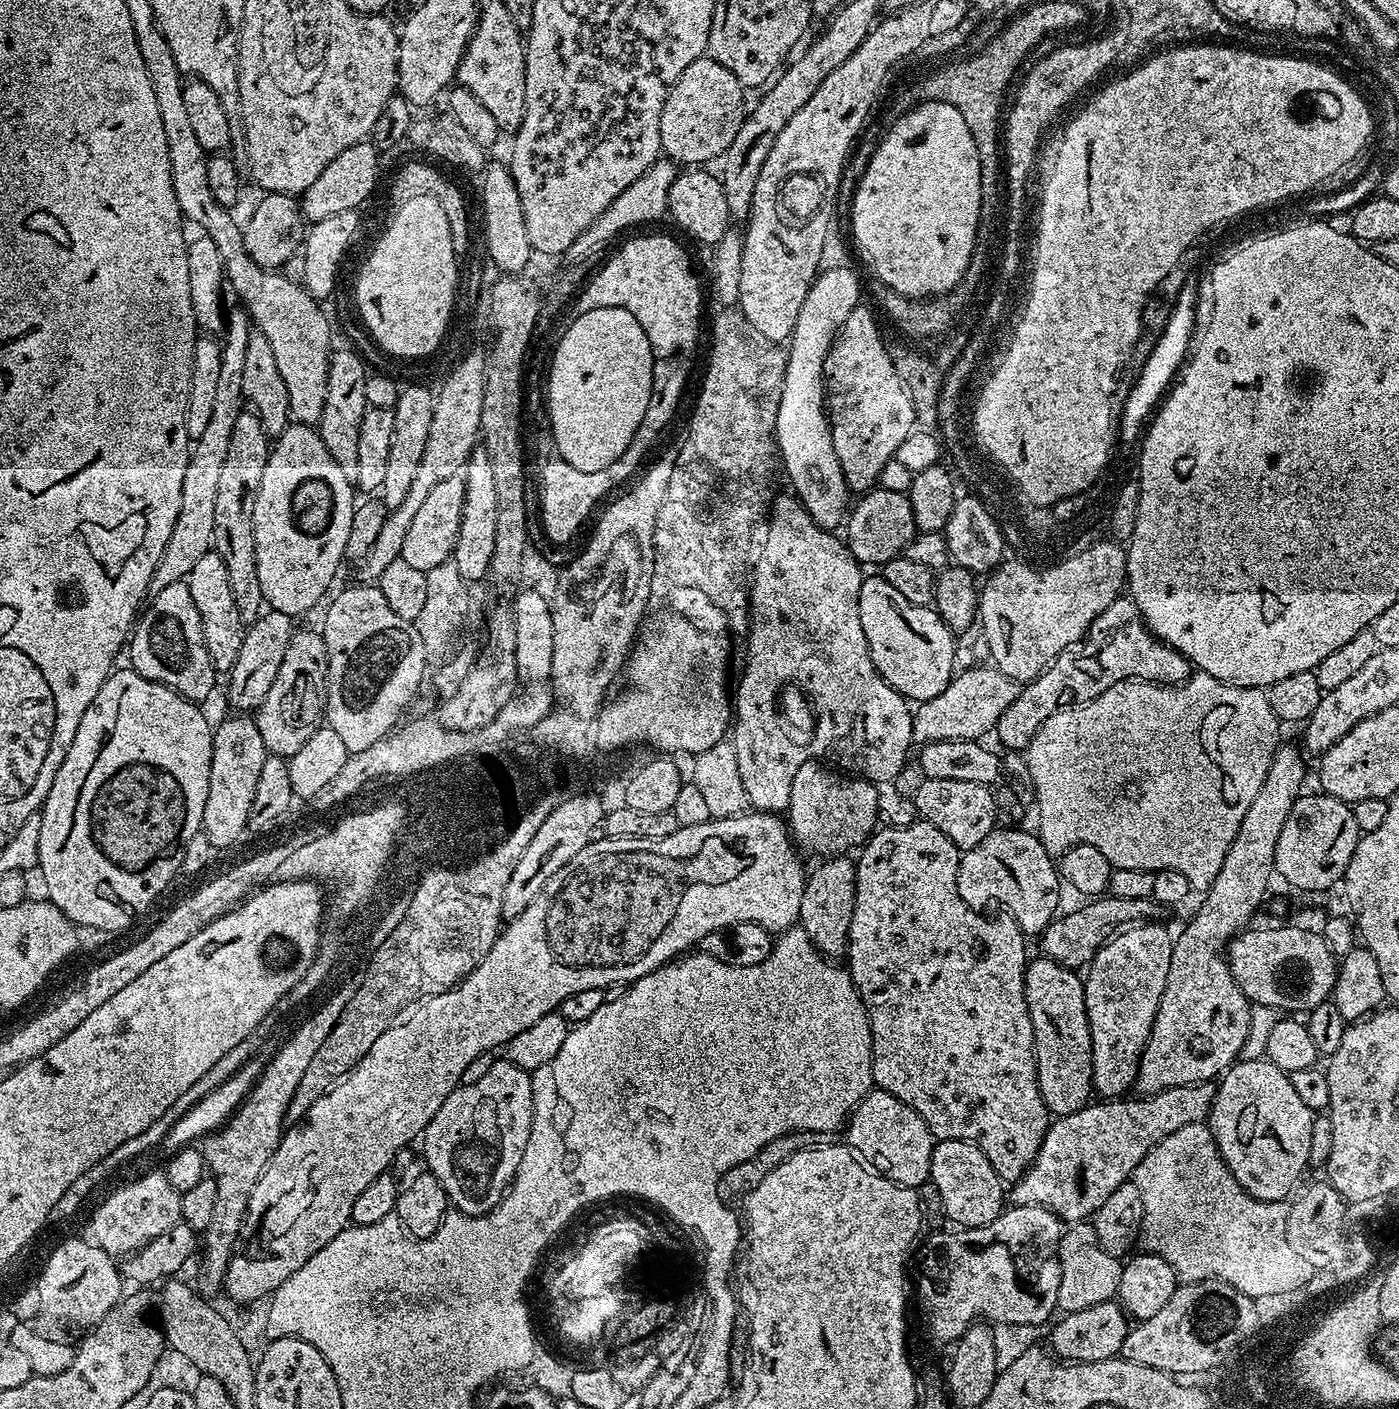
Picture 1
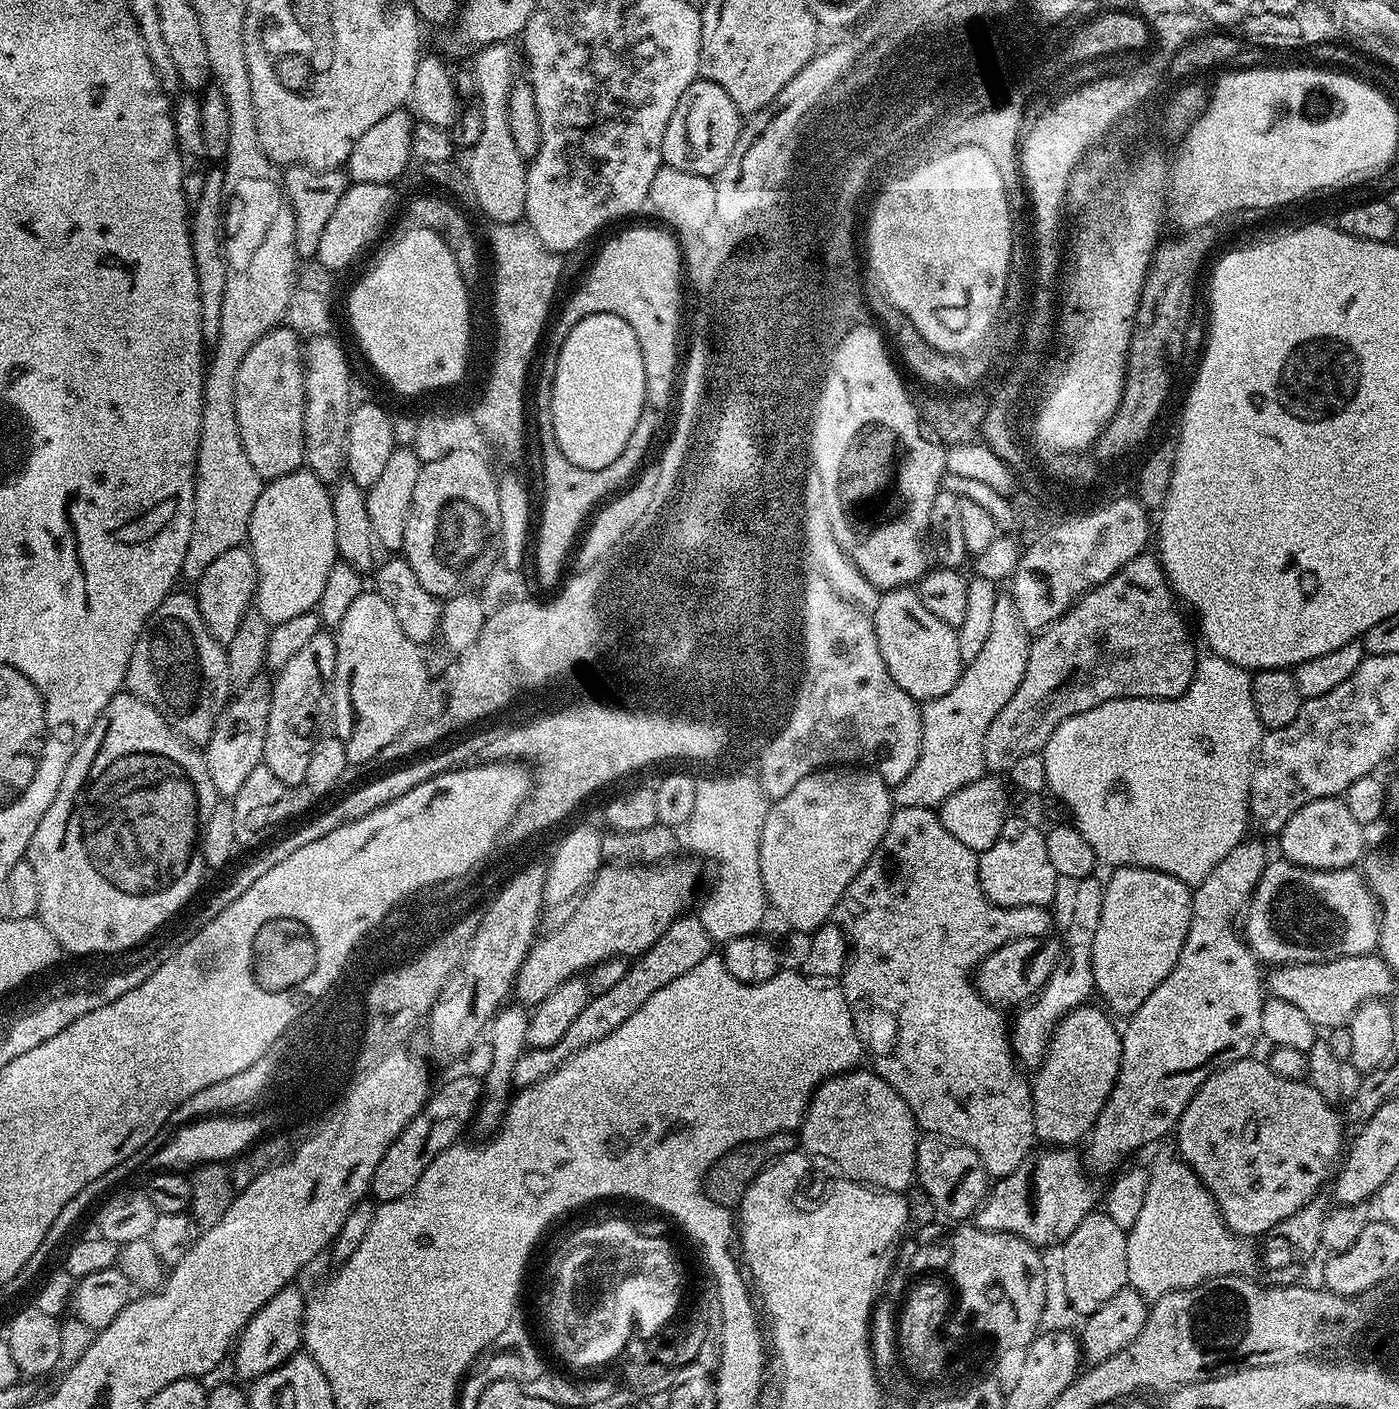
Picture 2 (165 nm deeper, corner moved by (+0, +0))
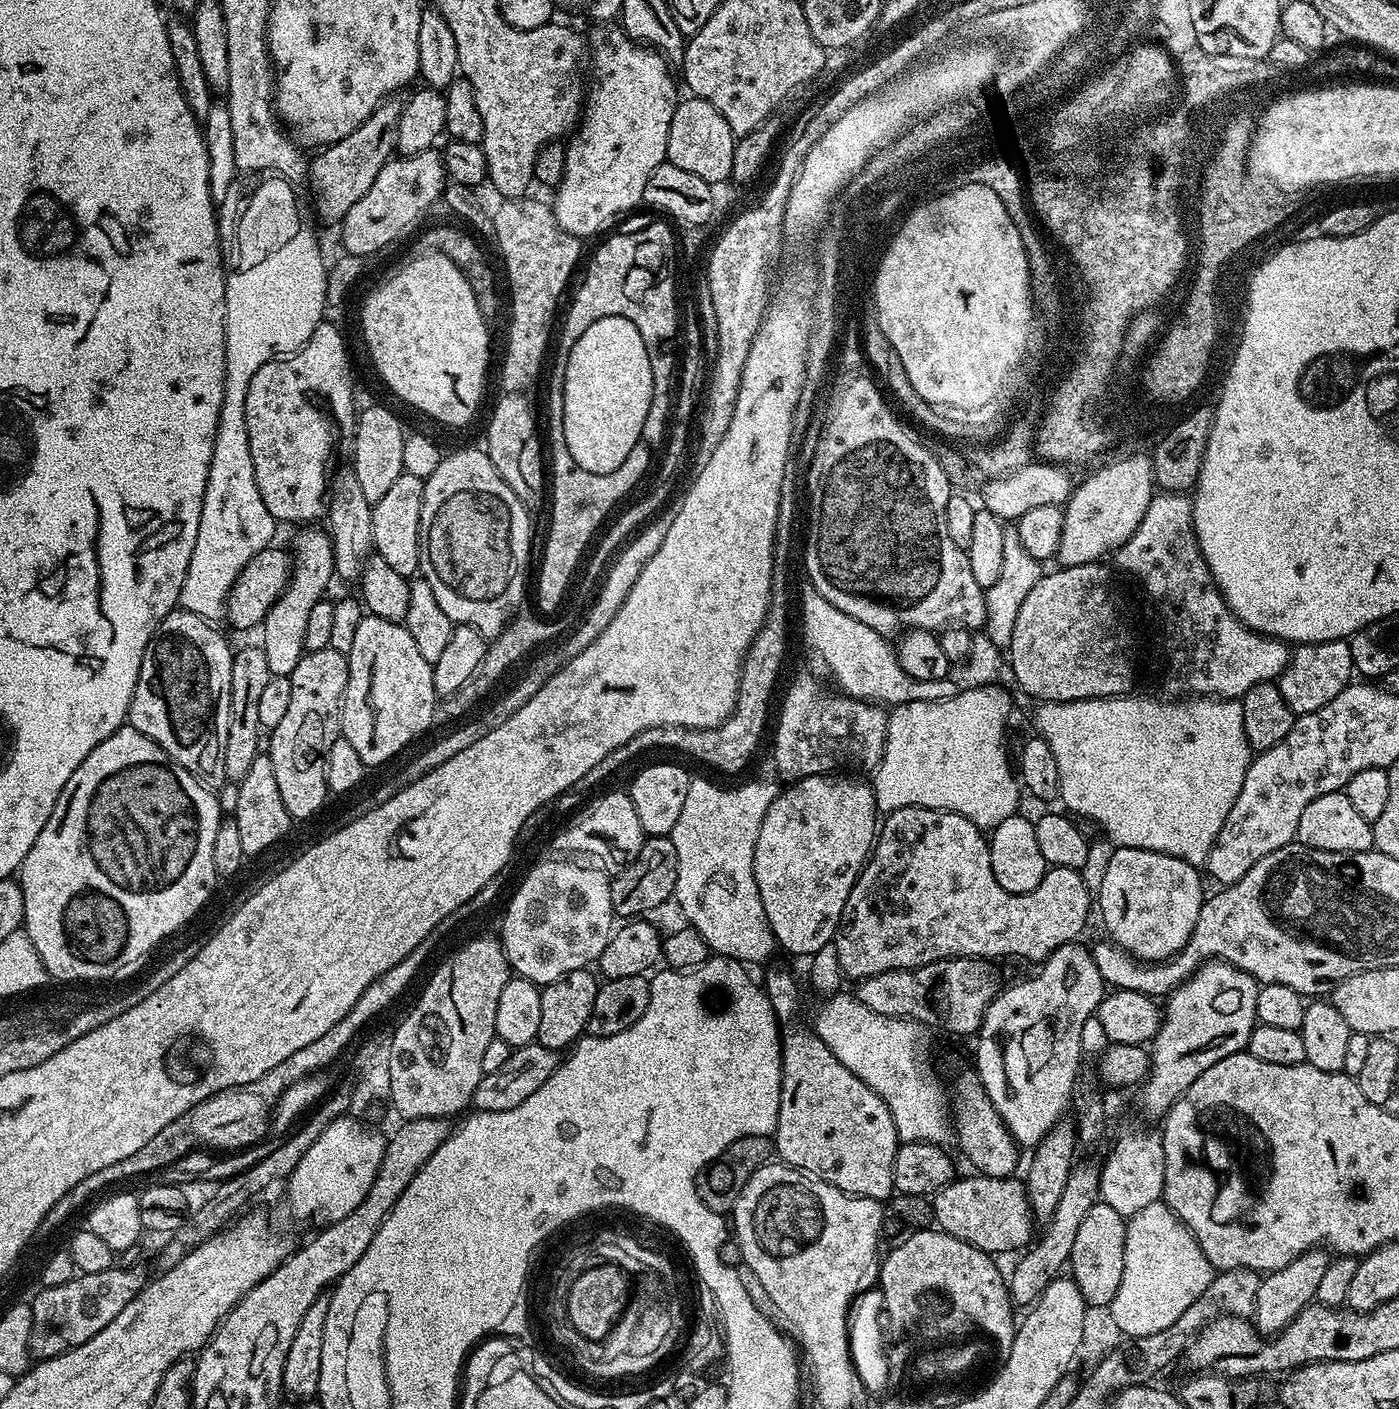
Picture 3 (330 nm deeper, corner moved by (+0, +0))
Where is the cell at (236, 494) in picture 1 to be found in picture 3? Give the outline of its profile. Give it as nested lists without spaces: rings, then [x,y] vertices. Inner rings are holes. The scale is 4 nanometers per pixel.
[[[256,646],[256,648],[239,648],[235,649],[232,658],[232,669],[230,670],[230,726],[226,734],[226,777],[229,781],[239,782],[242,778],[246,778],[246,770],[250,770],[250,765],[254,763],[254,758],[261,751],[262,740],[260,744],[260,703],[264,700],[264,695],[268,692],[268,683],[273,683],[274,677],[270,670],[270,662],[266,662],[266,654],[263,647]]]

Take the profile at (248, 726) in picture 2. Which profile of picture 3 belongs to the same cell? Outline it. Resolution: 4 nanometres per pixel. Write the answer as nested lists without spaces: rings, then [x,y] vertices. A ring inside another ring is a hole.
[[[304,526],[293,538],[293,548],[290,548],[294,557],[292,565],[292,579],[284,587],[284,593],[270,606],[262,625],[264,641],[262,647],[266,654],[266,662],[270,662],[270,670],[273,677],[287,678],[292,675],[294,666],[304,657],[304,643],[306,642],[306,622],[310,619],[310,610],[319,600],[325,599],[328,583],[336,576],[336,563],[334,562],[334,550],[332,538],[327,531],[320,532],[316,526]]]

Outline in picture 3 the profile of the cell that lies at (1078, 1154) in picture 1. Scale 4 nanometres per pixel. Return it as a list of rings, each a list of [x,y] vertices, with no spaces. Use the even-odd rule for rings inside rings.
[[[961,1175],[959,1178],[953,1178],[941,1192],[937,1192],[931,1197],[932,1218],[935,1227],[989,1254],[1008,1252],[1011,1248],[1020,1248],[1019,1250],[1027,1249],[1034,1240],[1034,1234],[1032,1236],[1034,1217],[1032,1214],[1032,1207],[1028,1204],[1027,1187],[1025,1187],[1021,1181],[1019,1184],[1016,1178],[1012,1176],[971,1175],[972,1176],[964,1177]]]

